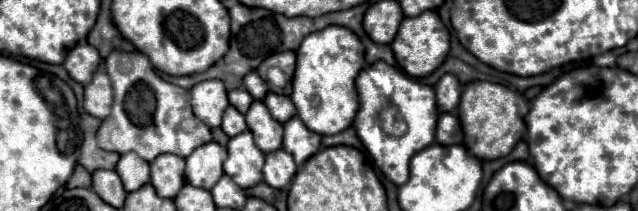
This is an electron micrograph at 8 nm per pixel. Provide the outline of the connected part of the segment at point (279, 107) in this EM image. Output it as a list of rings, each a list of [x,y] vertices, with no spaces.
[[[268,92],[266,98],[264,98],[264,104],[268,106],[272,118],[276,118],[278,122],[286,122],[290,120],[294,114],[296,114],[296,108],[292,104],[292,100],[288,96],[282,96],[282,94],[274,94],[274,92]]]

